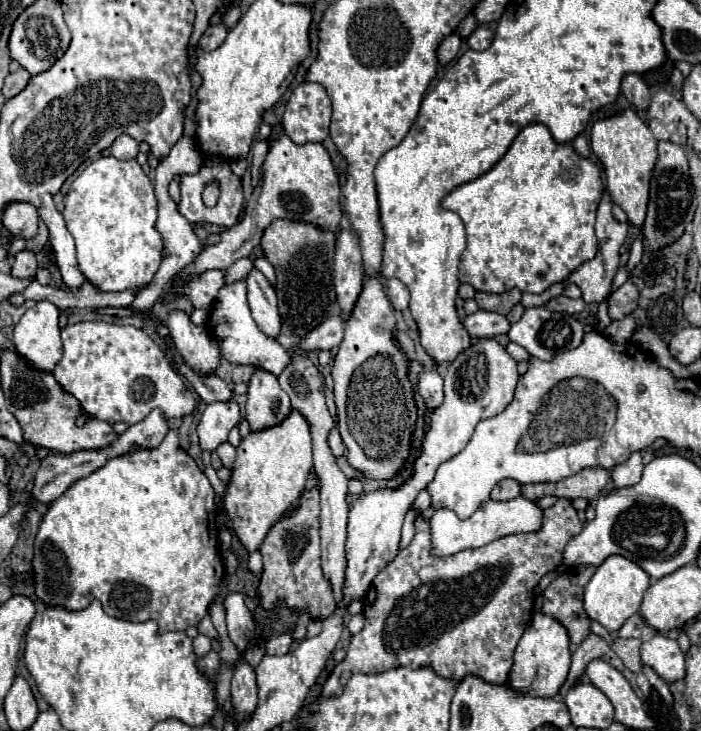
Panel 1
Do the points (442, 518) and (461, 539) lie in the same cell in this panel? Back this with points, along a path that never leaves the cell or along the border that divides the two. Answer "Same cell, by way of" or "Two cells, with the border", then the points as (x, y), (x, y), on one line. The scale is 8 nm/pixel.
Same cell, by way of (454, 544)

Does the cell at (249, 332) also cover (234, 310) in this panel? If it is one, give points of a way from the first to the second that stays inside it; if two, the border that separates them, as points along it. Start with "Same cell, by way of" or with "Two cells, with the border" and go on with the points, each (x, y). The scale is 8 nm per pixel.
Same cell, by way of (246, 320)

